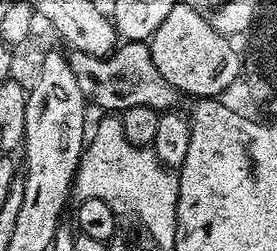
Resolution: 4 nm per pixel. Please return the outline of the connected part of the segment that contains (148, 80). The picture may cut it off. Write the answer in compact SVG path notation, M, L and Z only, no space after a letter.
M124 41L122 44L116 45L114 54L109 54L105 58L89 56L76 49L68 49L66 60L69 62L69 68L73 68L73 76L77 76L77 84L80 85L81 92L87 98L88 103L92 107L100 106L100 111L122 112L129 108L148 106L154 110L166 112L176 105L175 101L180 101L179 91L173 88L173 84L169 84L165 80L165 76L161 76L161 72L157 72L157 64L153 64L151 48L147 42Z

